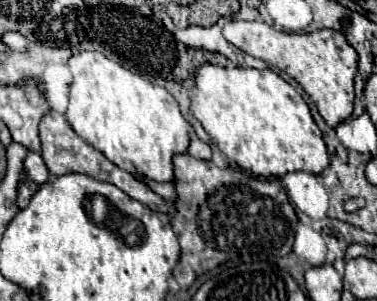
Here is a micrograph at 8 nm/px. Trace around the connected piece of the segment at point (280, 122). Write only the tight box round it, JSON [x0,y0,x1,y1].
[191,64,329,176]

